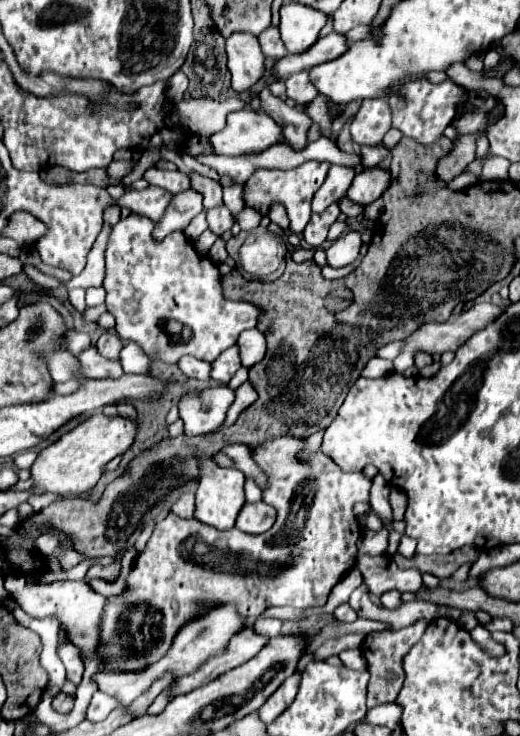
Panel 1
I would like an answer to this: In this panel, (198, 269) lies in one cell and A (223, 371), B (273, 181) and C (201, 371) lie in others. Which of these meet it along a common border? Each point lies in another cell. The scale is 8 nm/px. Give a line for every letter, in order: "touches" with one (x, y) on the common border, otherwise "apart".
A: touches (223, 351)
B: apart
C: touches (195, 357)

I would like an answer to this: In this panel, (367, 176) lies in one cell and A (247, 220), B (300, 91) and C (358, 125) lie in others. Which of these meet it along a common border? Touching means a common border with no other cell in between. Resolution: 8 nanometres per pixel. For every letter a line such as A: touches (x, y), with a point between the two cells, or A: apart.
A: apart
B: apart
C: apart

